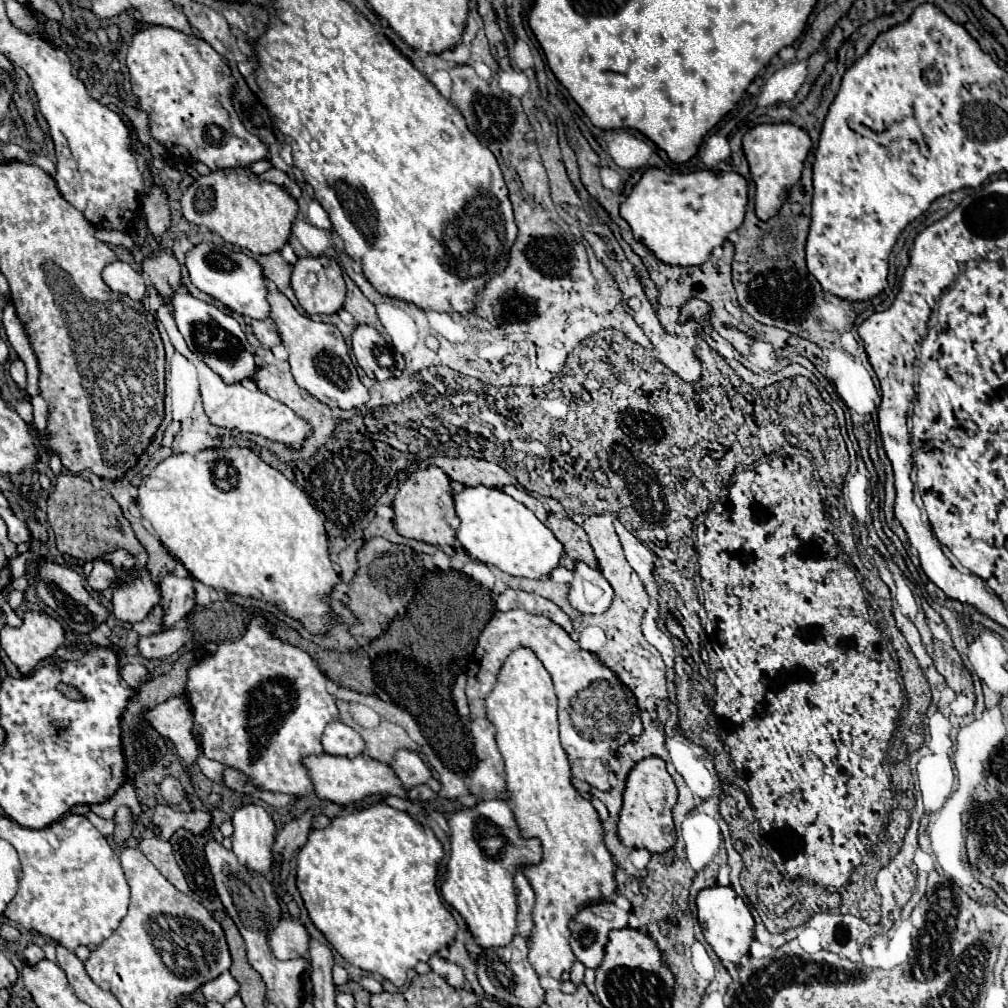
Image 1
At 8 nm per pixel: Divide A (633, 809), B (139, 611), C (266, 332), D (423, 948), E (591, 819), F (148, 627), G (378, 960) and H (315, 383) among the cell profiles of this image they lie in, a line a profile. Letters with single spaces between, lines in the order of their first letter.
A
B
C
D G
E
F
H

